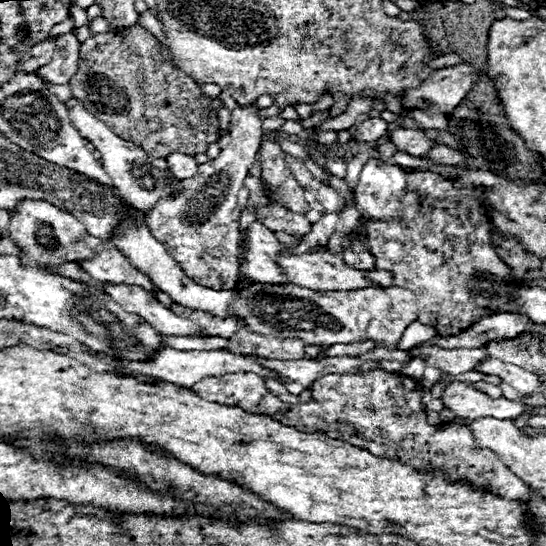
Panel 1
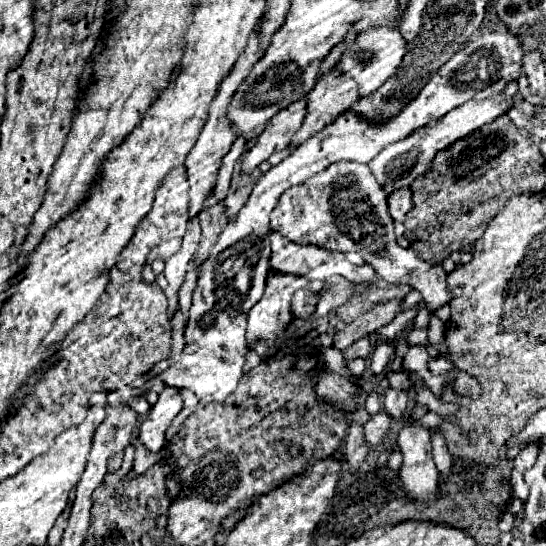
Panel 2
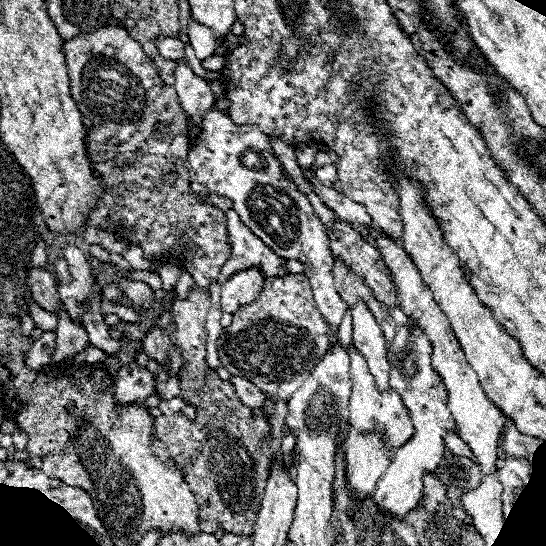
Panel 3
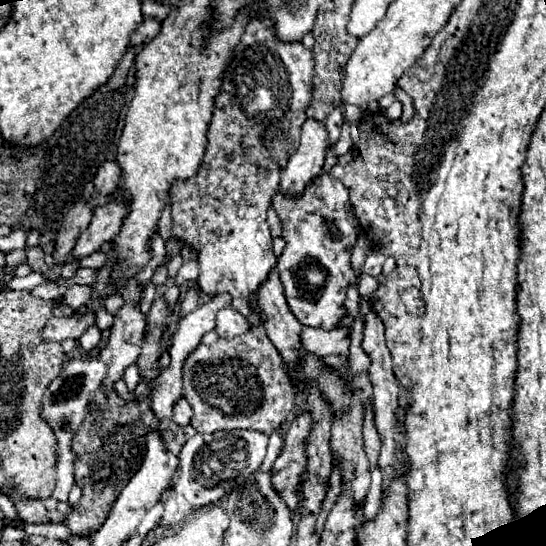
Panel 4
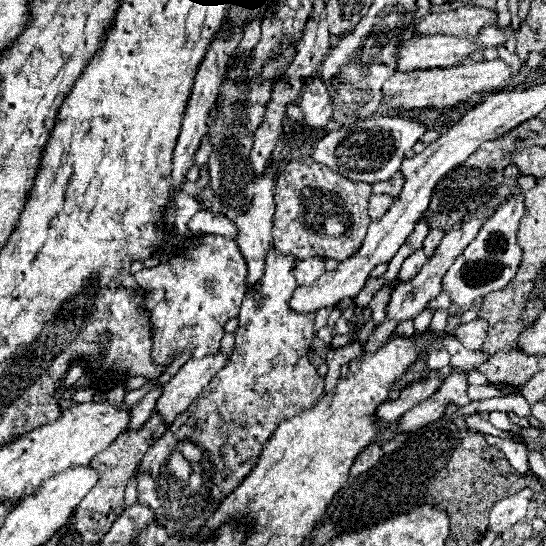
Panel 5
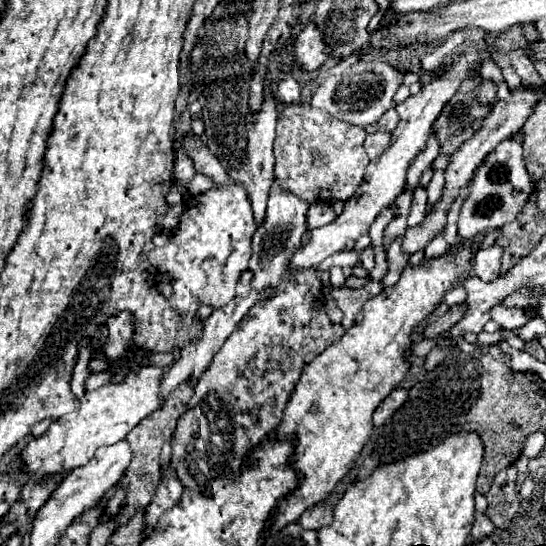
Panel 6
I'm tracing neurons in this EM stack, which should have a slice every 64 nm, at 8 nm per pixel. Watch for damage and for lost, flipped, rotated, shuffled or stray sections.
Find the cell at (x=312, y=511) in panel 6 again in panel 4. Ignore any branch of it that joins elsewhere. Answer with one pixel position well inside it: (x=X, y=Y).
(x=146, y=30)

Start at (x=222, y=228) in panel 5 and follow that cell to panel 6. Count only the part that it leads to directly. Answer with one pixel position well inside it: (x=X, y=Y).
(x=200, y=184)

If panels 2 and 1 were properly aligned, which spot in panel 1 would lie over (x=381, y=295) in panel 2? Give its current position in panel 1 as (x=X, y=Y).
(x=271, y=163)

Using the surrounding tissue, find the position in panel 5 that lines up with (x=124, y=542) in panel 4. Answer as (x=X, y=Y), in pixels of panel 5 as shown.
(x=483, y=111)

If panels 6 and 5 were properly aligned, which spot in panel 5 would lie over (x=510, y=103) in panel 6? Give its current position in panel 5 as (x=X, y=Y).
(x=514, y=174)

